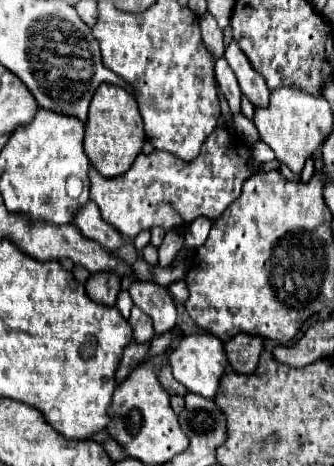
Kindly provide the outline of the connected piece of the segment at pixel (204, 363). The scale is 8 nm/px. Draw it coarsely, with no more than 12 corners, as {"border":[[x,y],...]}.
{"border":[[185,336],[169,354],[173,378],[213,400],[227,366],[223,342]]}

